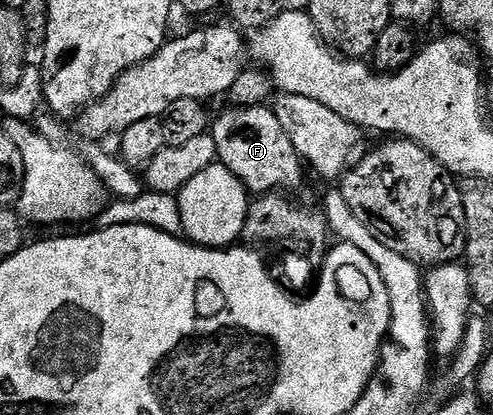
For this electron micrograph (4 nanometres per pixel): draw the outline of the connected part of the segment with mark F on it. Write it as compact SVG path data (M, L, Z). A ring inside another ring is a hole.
M257 105L227 110L219 117L217 114L212 121L212 136L221 165L228 167L228 171L232 171L232 175L236 175L236 179L254 195L296 188L302 181L304 162L296 147L292 147L292 139L284 135L284 127L280 127L280 119L276 119L273 108Z

